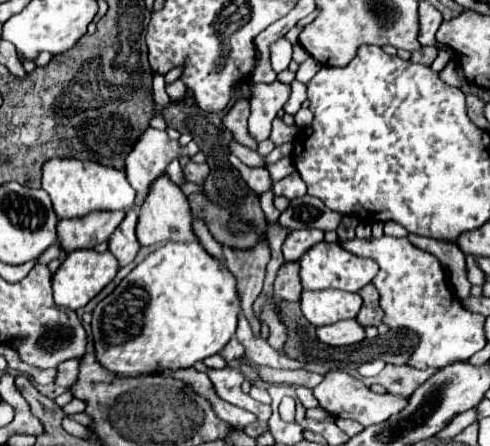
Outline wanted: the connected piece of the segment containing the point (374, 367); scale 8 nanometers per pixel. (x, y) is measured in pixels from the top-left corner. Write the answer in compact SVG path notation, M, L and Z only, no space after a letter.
M375 359L362 364L358 368L358 372L362 376L372 377L377 375L386 365L386 362L382 359Z

